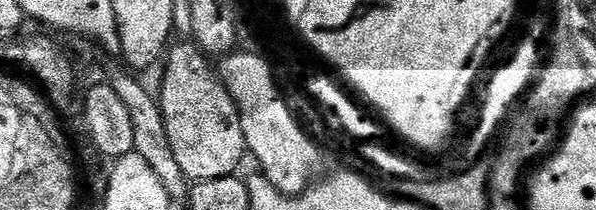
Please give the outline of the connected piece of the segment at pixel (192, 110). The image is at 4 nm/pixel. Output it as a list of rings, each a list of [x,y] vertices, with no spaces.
[[[187,41],[179,47],[171,46],[164,59],[166,72],[162,75],[162,95],[160,106],[167,127],[168,139],[176,155],[177,164],[190,181],[203,179],[219,179],[235,174],[242,163],[242,158],[247,158],[246,128],[243,124],[238,106],[234,104],[228,89],[219,78],[219,72],[212,66],[202,67],[203,52],[193,42]]]

